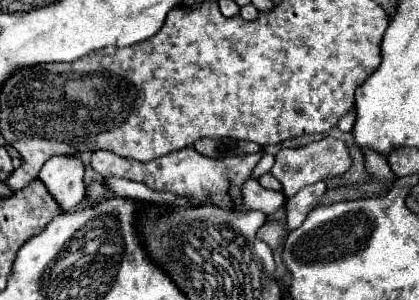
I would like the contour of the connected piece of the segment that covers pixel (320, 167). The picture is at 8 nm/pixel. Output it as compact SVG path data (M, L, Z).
M322 138L320 142L312 142L312 144L306 144L302 148L282 148L278 154L276 154L276 164L272 166L272 176L276 180L280 180L280 184L284 186L284 194L290 198L294 196L302 186L308 186L308 184L314 184L318 180L326 180L326 178L334 178L338 174L344 174L346 170L350 168L350 156L348 156L348 150L346 146L336 140L336 138Z

